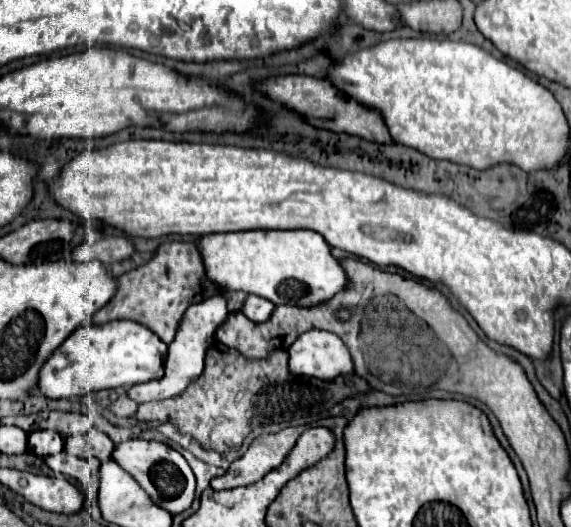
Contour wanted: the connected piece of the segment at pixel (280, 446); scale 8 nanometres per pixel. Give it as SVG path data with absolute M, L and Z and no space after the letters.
M288 427L278 433L258 435L250 443L248 451L236 459L222 477L214 477L210 485L218 491L260 481L268 471L282 463L282 459L288 455L288 449L292 449L292 443L296 443L302 431L304 427Z

